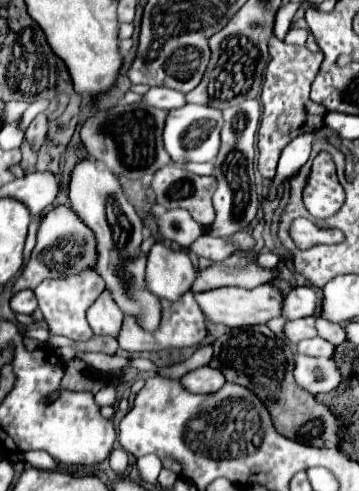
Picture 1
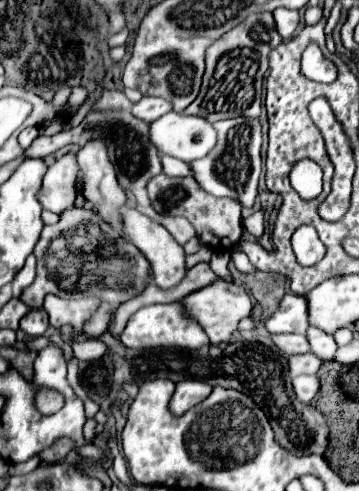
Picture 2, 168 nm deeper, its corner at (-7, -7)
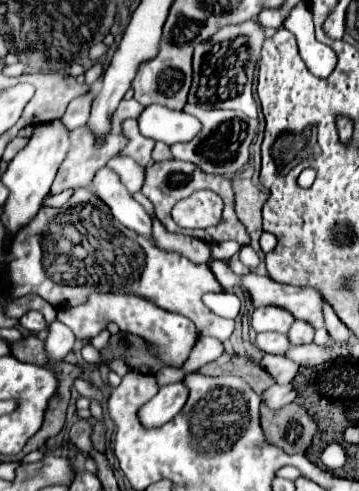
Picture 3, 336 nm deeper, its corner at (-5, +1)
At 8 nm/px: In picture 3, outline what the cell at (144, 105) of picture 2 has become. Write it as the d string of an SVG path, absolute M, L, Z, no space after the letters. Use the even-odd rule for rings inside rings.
M134 98L122 100L120 106L118 106L118 110L116 110L114 116L112 116L112 132L110 132L110 136L108 136L108 138L104 140L104 144L100 144L98 148L96 148L94 136L90 136L90 132L86 132L84 126L72 130L72 132L70 132L70 142L72 142L72 144L70 144L70 150L68 150L68 154L66 154L64 162L60 164L58 174L56 174L56 178L54 178L52 194L58 194L58 192L62 192L62 190L88 188L88 184L92 182L94 174L96 174L102 166L106 166L106 162L108 162L112 156L116 156L116 154L120 152L122 144L124 144L124 142L122 142L122 136L120 136L120 122L122 122L124 118L136 118L136 116L140 116L142 110L144 110L144 106L142 106L138 100L134 100Z

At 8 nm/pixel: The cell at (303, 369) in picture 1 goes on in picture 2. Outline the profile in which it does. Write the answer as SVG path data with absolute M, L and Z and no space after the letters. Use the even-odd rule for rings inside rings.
M298 376L292 380L292 386L294 386L294 394L300 402L310 402L320 388L320 380L318 380L318 376Z

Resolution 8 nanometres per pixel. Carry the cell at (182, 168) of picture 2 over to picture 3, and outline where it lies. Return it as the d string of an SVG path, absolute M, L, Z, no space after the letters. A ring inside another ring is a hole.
M156 142L154 152L152 152L152 160L154 162L162 162L162 160L170 160L170 158L174 158L172 152L170 152L170 146L162 144L162 142Z

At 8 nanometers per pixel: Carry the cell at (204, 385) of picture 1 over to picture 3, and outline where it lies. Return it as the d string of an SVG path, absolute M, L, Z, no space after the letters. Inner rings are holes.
M184 382L162 386L160 392L148 404L142 406L140 420L148 428L162 426L184 408L186 400L188 400L188 388Z

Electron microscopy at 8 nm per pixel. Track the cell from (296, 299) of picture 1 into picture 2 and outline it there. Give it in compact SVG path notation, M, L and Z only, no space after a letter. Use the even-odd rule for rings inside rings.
M286 294L276 312L264 320L268 334L306 334L308 330L308 306L302 296Z

